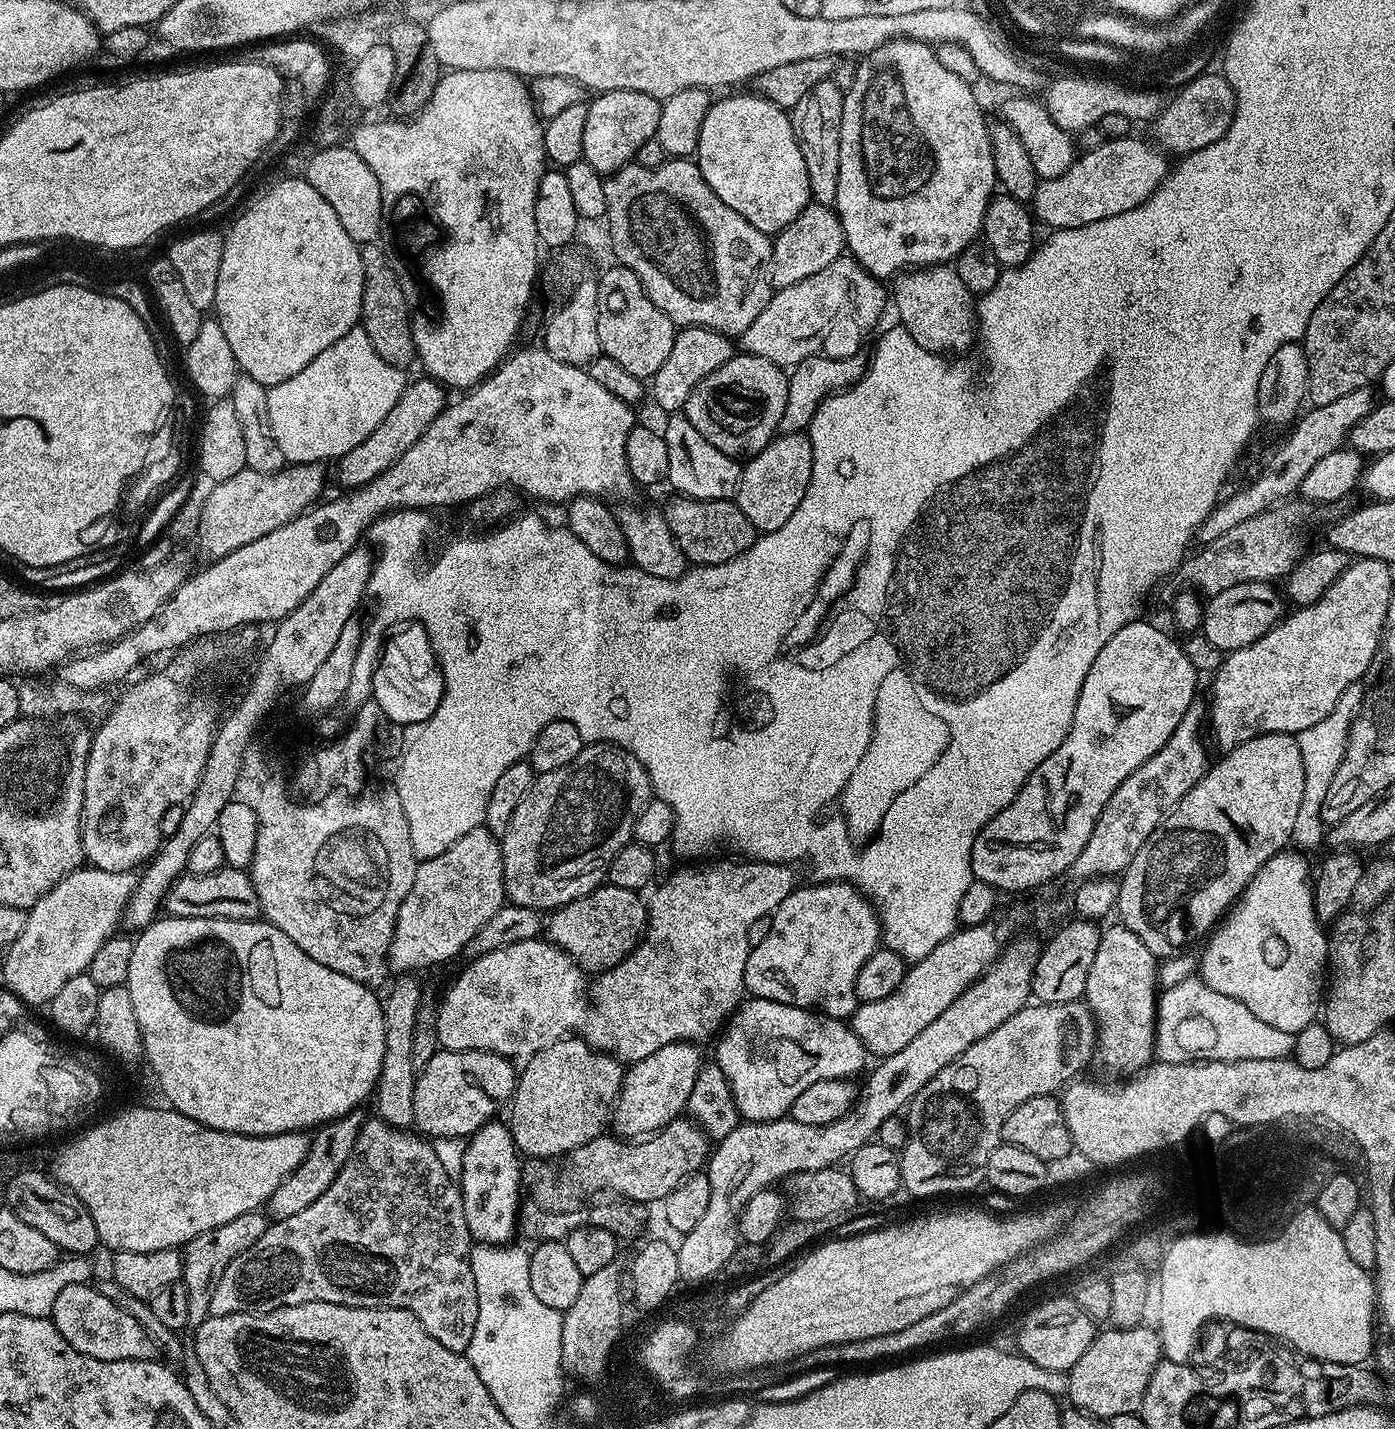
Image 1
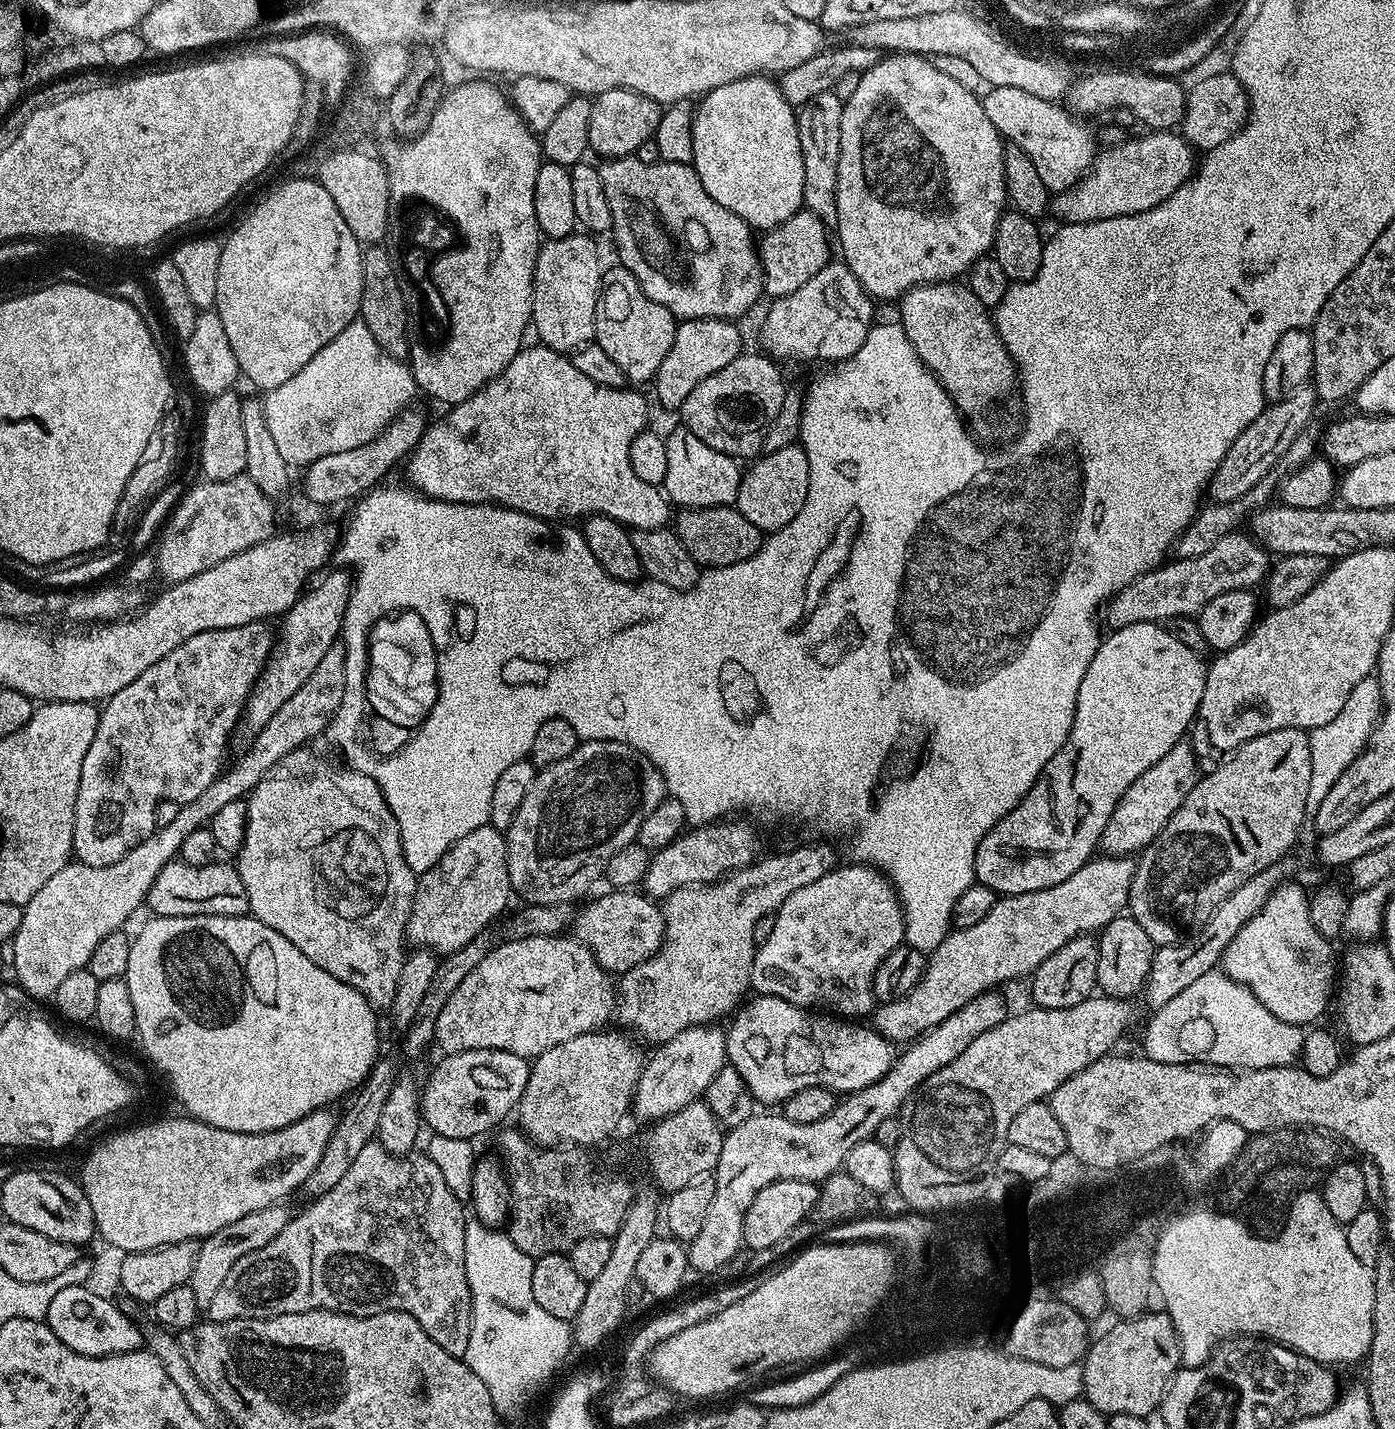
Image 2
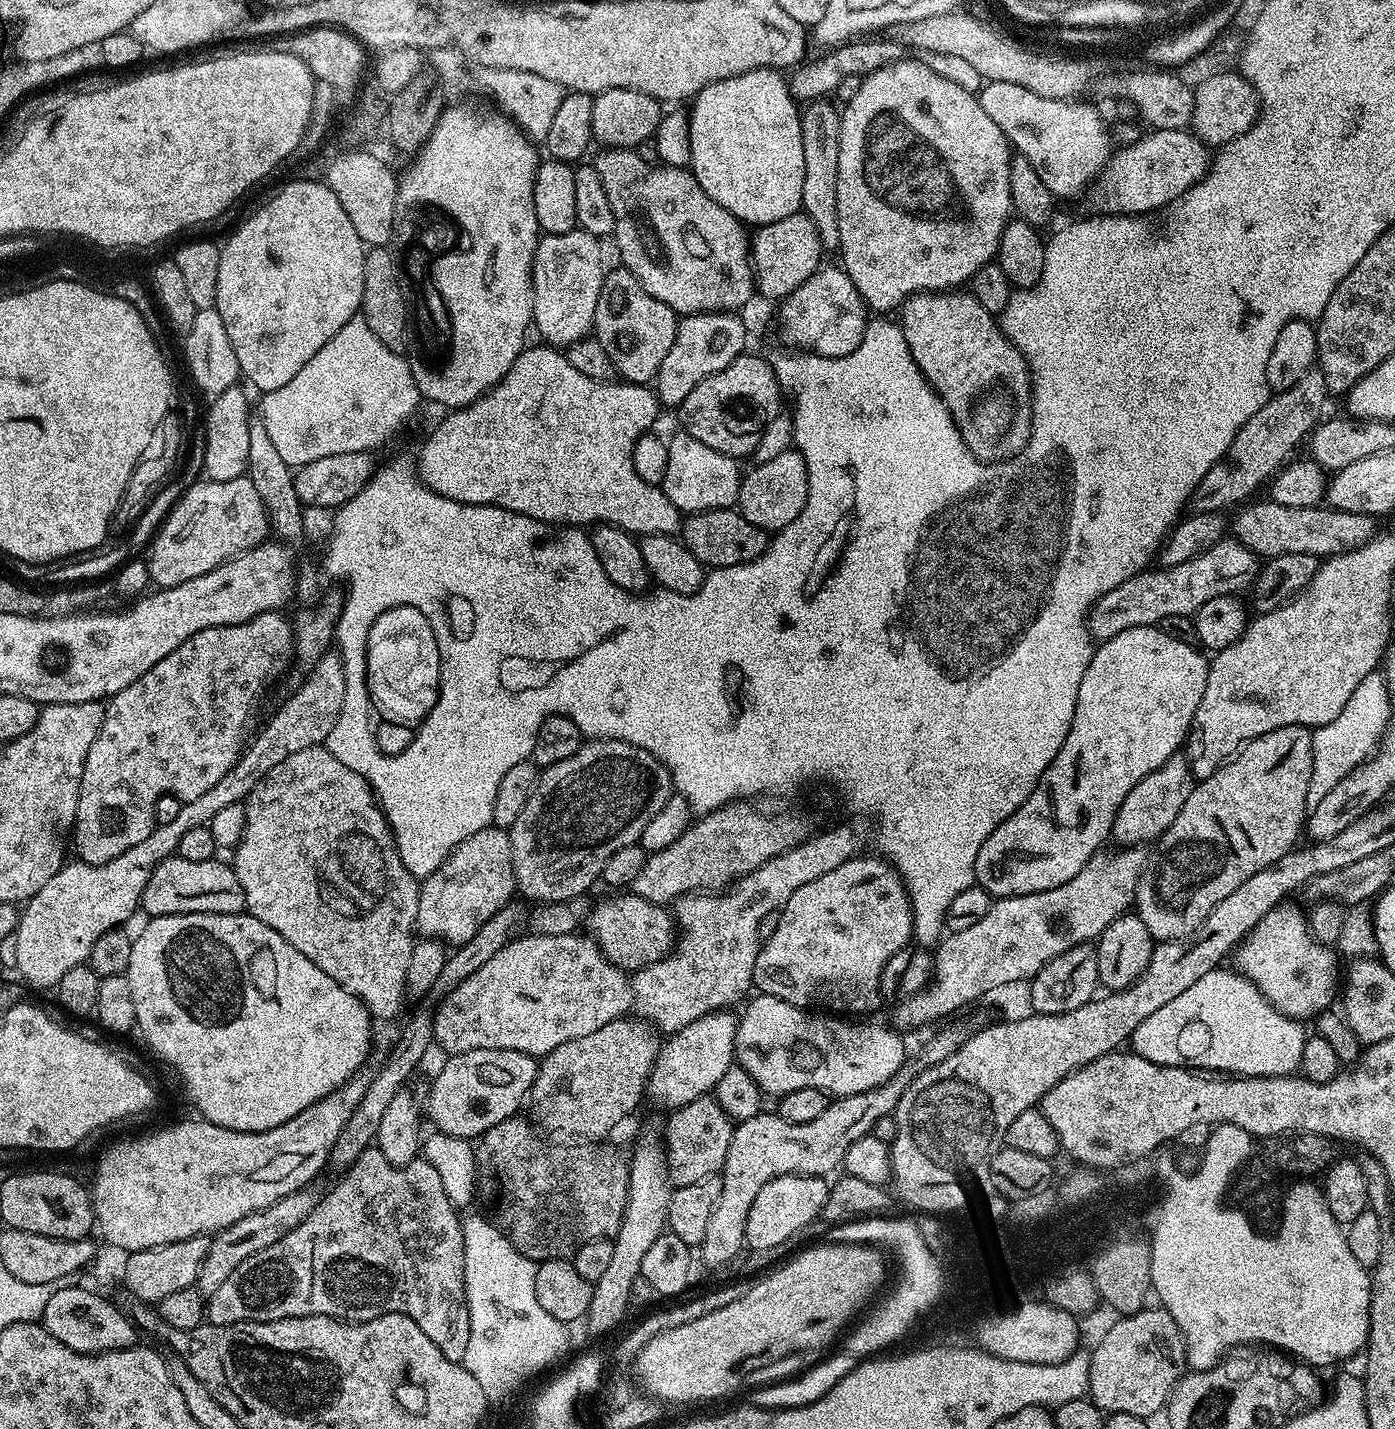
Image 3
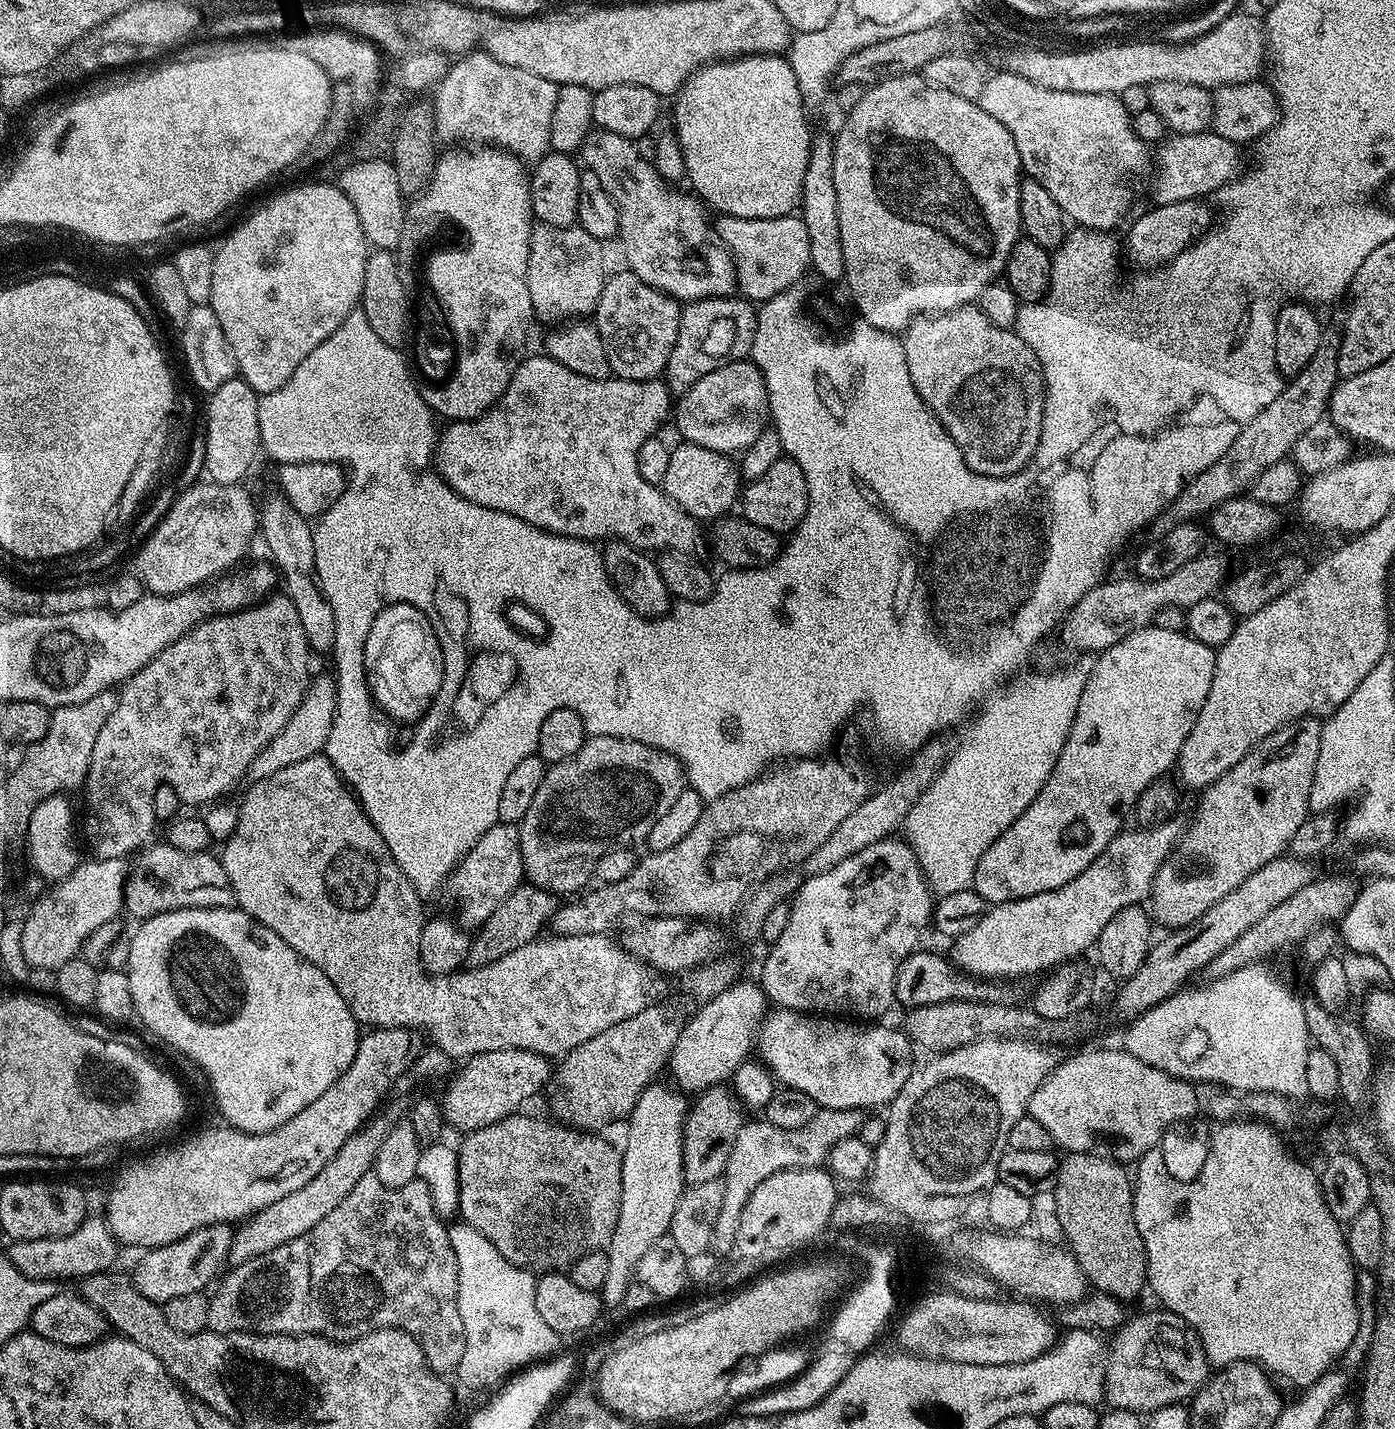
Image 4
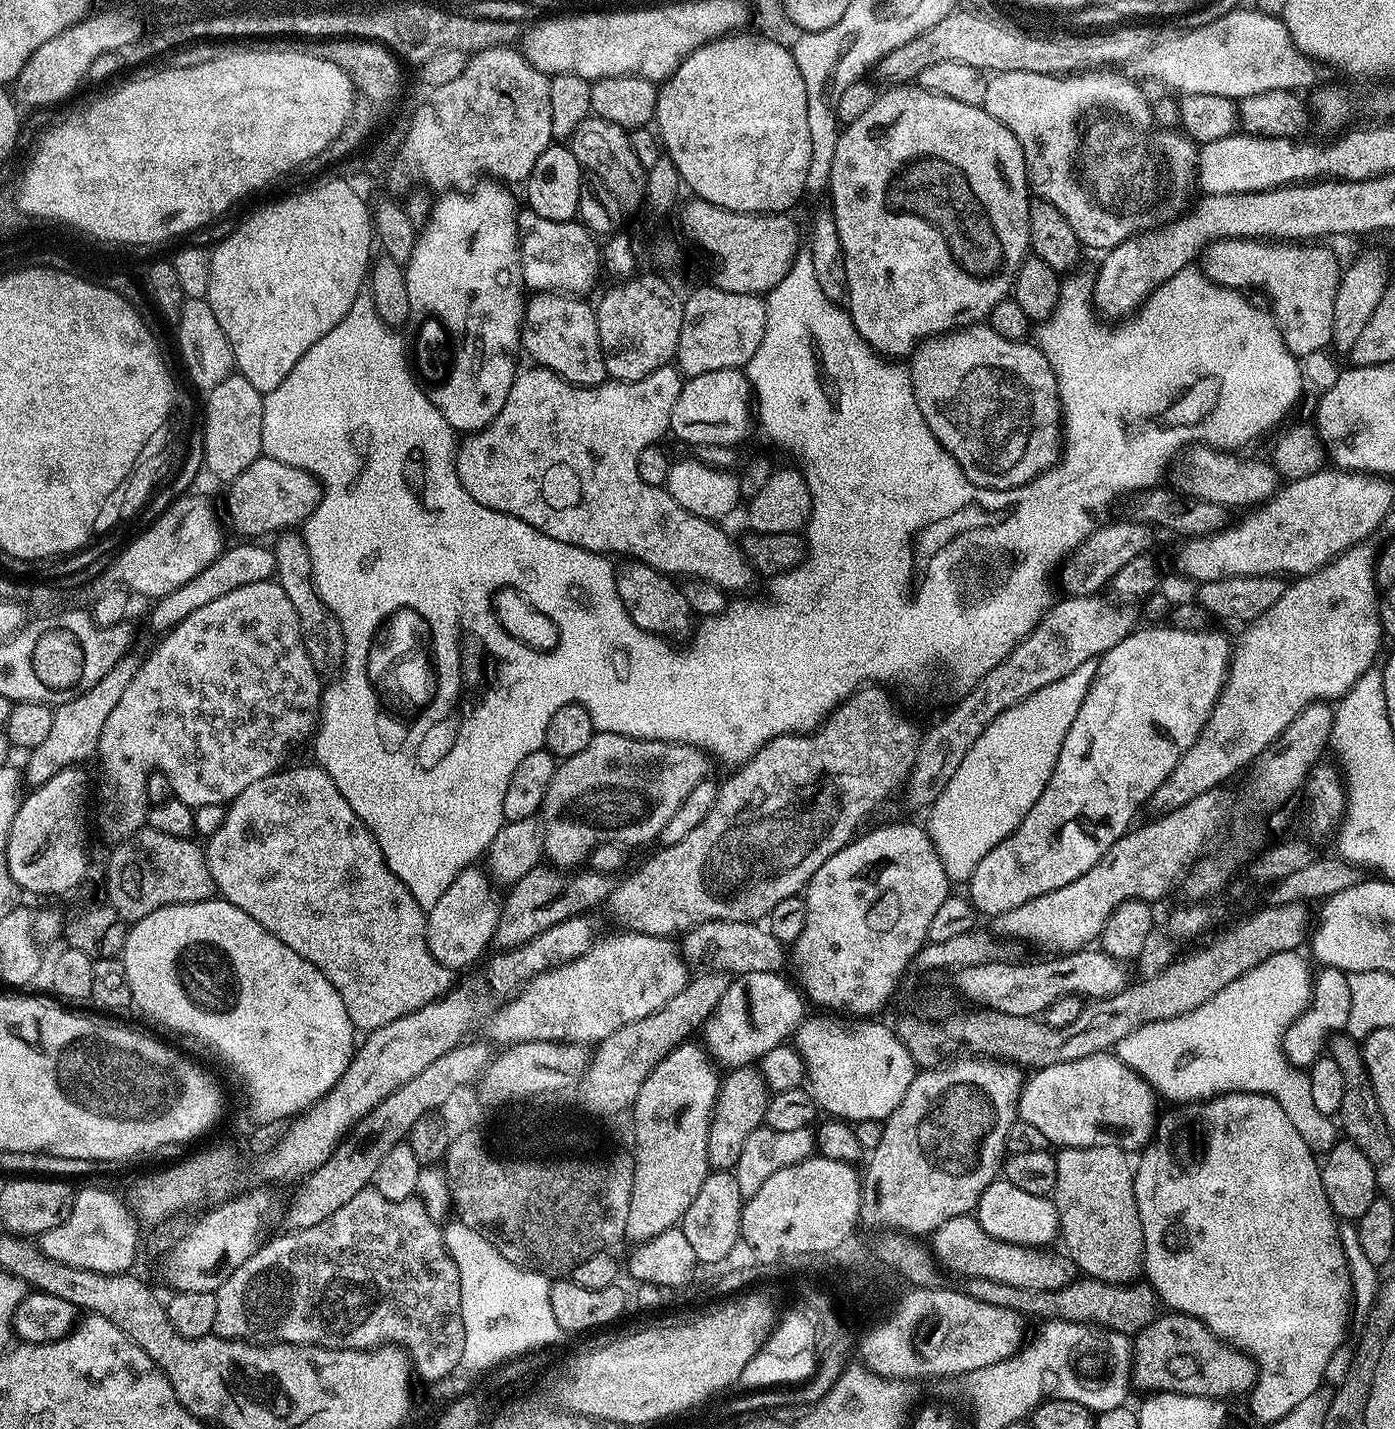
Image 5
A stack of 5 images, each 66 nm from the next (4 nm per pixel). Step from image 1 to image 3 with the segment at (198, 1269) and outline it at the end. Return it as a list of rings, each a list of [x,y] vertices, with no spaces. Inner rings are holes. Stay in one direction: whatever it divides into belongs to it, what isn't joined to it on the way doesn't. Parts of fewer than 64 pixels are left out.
[[[312,1186],[299,1188],[297,1192],[286,1194],[286,1198],[266,1206],[264,1211],[255,1212],[246,1218],[238,1218],[238,1222],[215,1233],[211,1239],[208,1254],[200,1267],[198,1281],[200,1291],[205,1294],[216,1292],[218,1286],[222,1286],[222,1282],[226,1282],[226,1278],[230,1278],[230,1274],[234,1274],[234,1270],[238,1270],[238,1266],[246,1262],[246,1258],[266,1250],[266,1246],[274,1246],[278,1238],[290,1234],[290,1230],[297,1228],[316,1208],[318,1193],[316,1194],[314,1189],[315,1187]]]

